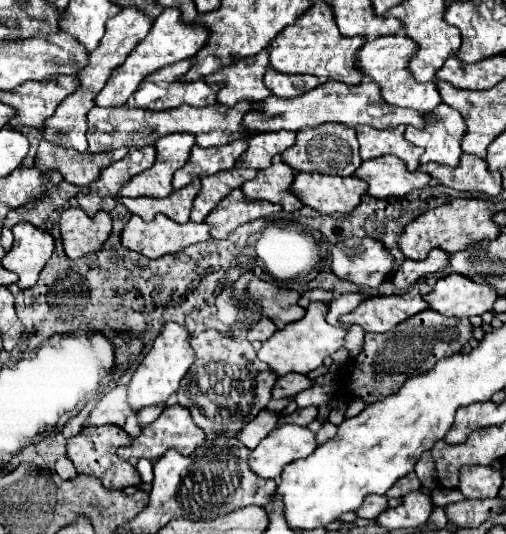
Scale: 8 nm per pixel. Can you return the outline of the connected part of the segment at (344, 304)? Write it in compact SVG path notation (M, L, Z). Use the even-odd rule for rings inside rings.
M348 293L334 298L329 304L330 309L326 320L331 325L344 326L340 317L350 313L360 302L366 300L366 296L360 293Z

